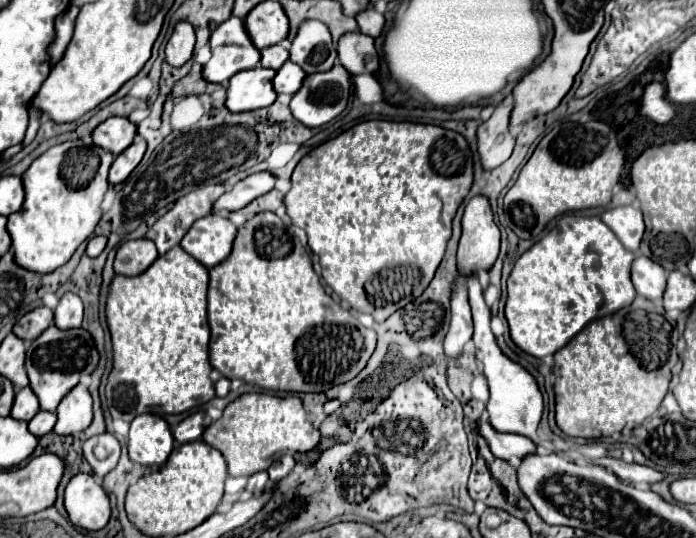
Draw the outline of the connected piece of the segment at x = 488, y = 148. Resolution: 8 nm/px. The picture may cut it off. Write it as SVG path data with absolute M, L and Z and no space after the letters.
M506 97L496 107L492 117L478 127L478 153L484 169L494 169L512 155L514 137L508 131L512 107L514 107L514 99Z

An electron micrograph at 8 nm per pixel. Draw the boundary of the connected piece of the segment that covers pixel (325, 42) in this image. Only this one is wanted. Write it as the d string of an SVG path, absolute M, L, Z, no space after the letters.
M306 19L296 31L290 47L290 61L300 65L306 73L332 69L336 61L336 45L328 27L316 19Z

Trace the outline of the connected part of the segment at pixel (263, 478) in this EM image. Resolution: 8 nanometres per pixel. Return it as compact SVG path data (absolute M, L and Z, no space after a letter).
M256 473L252 477L248 477L248 485L246 485L246 495L258 495L260 491L264 491L264 487L268 485L268 473Z

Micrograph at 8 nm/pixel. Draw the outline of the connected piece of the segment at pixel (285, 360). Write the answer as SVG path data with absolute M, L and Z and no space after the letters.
M270 211L258 213L238 227L228 259L210 269L208 323L212 331L212 367L228 379L242 379L272 391L328 391L334 385L354 379L366 367L376 347L376 331L362 327L350 311L334 303L320 285L320 277L314 273L312 261L292 227L284 225L284 221Z

